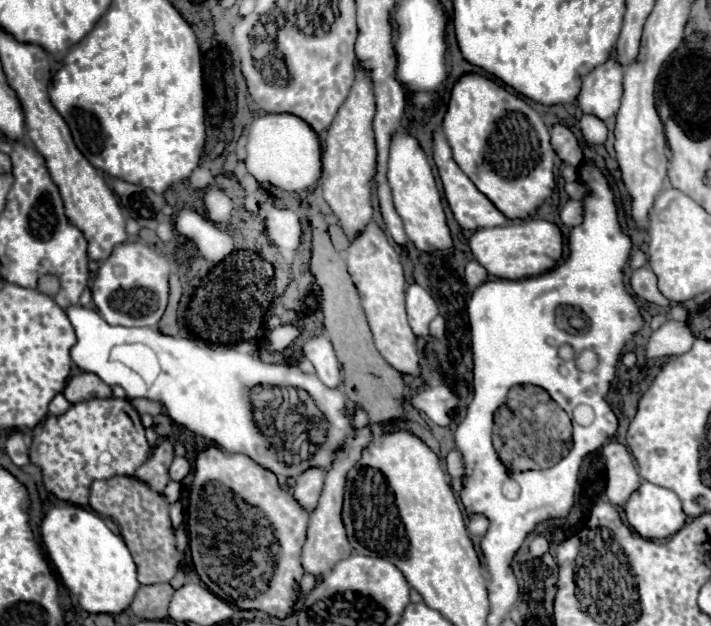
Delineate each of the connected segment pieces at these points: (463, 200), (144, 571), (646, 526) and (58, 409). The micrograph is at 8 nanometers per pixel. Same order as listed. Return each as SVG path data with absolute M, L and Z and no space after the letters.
M442 132L434 134L434 162L438 166L442 184L444 184L444 196L452 208L452 214L456 218L456 222L464 228L464 230L478 230L478 228L486 228L486 226L504 226L510 224L510 220L482 194L478 192L478 188L472 184L472 180L458 168L458 164L452 158L452 150L448 140L444 138Z
M132 476L94 480L90 484L90 508L102 516L110 516L120 526L122 538L134 558L140 584L160 584L174 578L176 570L182 566L182 554L176 550L168 504L158 492L150 490L144 482Z
M642 482L624 506L632 530L648 540L660 540L676 534L686 524L680 498L662 486Z
M56 394L52 398L52 404L48 404L48 412L50 414L64 414L68 408L70 408L70 402L62 394Z

